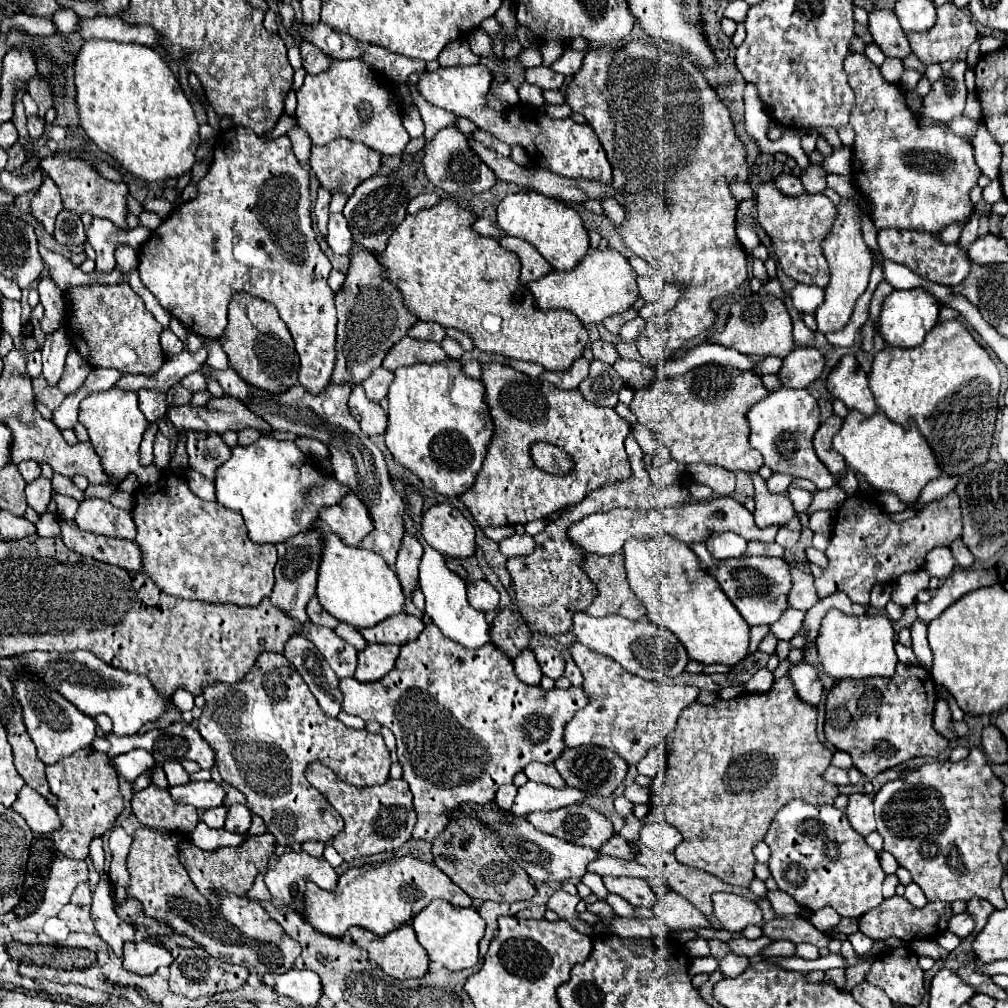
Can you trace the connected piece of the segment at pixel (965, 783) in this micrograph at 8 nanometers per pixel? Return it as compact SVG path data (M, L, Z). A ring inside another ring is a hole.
M973 748L965 760L951 762L939 760L923 764L919 770L909 772L905 778L887 782L875 794L875 820L877 832L885 840L885 852L893 854L895 860L907 868L913 876L913 882L925 892L927 900L955 902L979 897L989 900L995 910L1007 908L1001 892L1001 876L1005 872L999 850L1003 846L1001 828L1005 824L1005 802L1001 798L1003 782L993 774L981 748Z

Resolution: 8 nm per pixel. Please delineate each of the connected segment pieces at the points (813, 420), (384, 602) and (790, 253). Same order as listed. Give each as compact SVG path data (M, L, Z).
M779 388L769 392L769 396L757 402L747 414L751 424L751 446L759 450L765 458L765 466L773 472L787 472L797 478L807 478L817 484L819 490L827 490L835 484L831 472L821 464L813 450L813 434L819 428L819 406L817 400L807 390Z
M325 536L325 552L321 556L317 596L321 606L335 616L339 622L345 622L353 628L371 628L381 620L401 614L405 594L395 572L381 560L381 556L363 550L349 548L341 542L339 536Z
M775 182L759 184L757 188L757 222L763 226L775 248L783 272L801 284L815 284L825 288L829 284L829 266L821 252L821 240L829 232L835 216L835 204L825 194L785 196Z

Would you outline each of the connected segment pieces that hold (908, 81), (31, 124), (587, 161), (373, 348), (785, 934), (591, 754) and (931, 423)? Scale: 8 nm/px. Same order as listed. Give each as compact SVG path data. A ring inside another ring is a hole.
M905 70L905 72L903 72L903 78L901 78L901 86L903 86L905 90L915 90L919 78L921 78L921 74L919 74L917 70Z
M33 116L33 118L27 120L27 128L29 128L29 138L31 138L31 142L35 142L35 140L41 138L41 134L43 134L43 124L41 124L41 120L39 120L37 116Z
M453 66L453 68L439 68L435 72L423 72L419 80L419 92L423 98L437 108L449 110L455 116L469 118L477 128L491 132L501 142L509 146L521 146L527 150L529 160L535 166L549 168L555 174L567 178L597 178L611 182L611 164L605 156L605 150L589 124L577 124L571 118L555 120L545 114L543 108L533 108L527 104L515 104L505 108L503 112L491 110L487 106L487 92L489 92L489 68L487 66Z
M367 250L351 254L349 270L341 290L335 294L337 306L337 358L333 370L333 384L351 384L357 386L367 380L373 368L379 368L385 354L407 336L407 330L417 322L415 316L401 304L401 294L381 280L379 264L375 256Z
M775 918L771 922L763 922L763 936L771 938L771 940L789 940L793 944L801 944L801 942L809 942L815 946L827 946L829 938L819 932L813 924L809 924L809 920L803 918Z
M601 746L567 748L555 760L555 768L563 776L567 786L581 788L581 790L589 792L591 796L611 796L615 792L615 788L625 780L627 772L629 772L629 764L621 756L617 756L613 750L601 748Z
M959 320L937 324L917 348L885 346L881 352L875 354L869 372L869 384L877 408L885 412L887 418L891 418L893 422L915 420L921 434L933 448L933 454L937 456L941 468L947 474L955 476L961 476L961 472L967 472L969 468L973 468L973 464L981 464L987 460L997 416L999 380L999 370L989 358L987 350L973 340L971 332Z

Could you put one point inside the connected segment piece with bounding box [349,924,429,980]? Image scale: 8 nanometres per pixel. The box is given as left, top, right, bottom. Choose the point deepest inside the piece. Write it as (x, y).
(399, 954)

